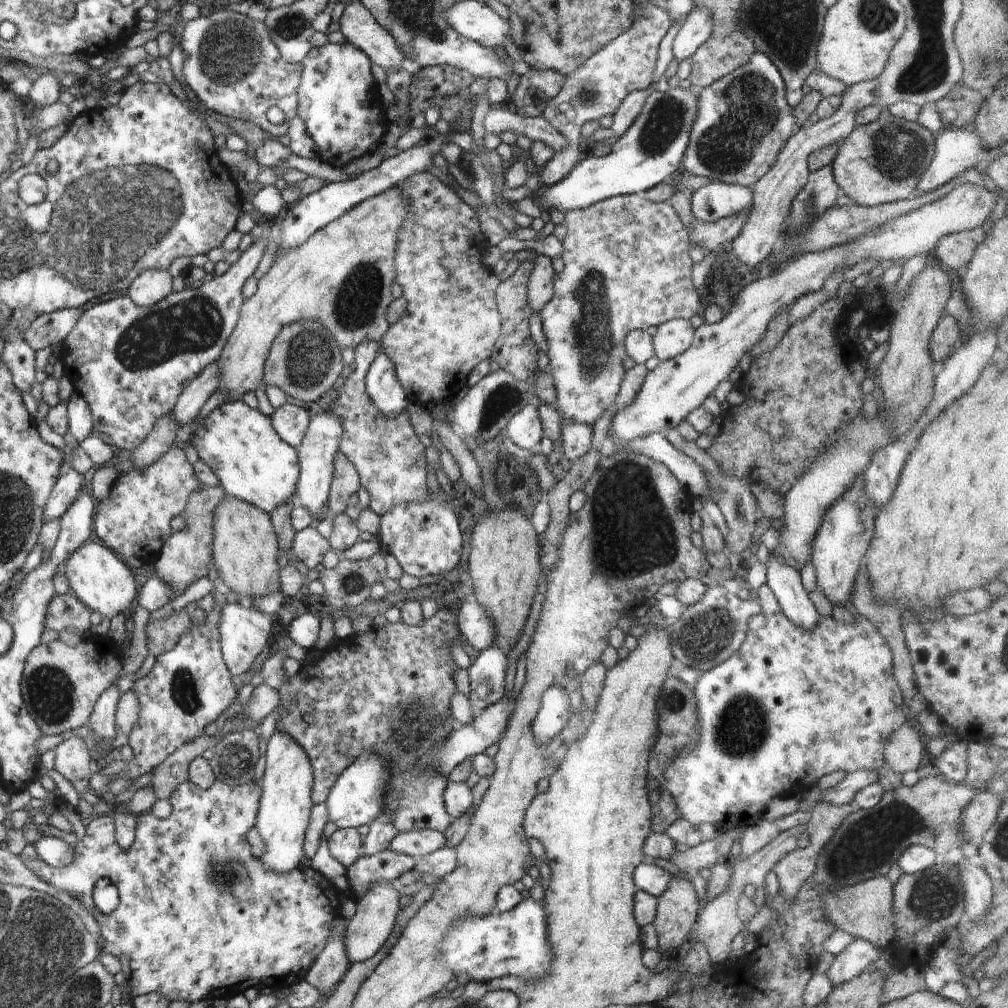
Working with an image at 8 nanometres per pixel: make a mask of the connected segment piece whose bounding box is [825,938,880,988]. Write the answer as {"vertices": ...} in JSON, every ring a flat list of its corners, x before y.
{"vertices":[[854,939,841,953,835,956,833,964,825,973,833,988,856,978,862,971,870,969,880,958,880,949,864,939]]}

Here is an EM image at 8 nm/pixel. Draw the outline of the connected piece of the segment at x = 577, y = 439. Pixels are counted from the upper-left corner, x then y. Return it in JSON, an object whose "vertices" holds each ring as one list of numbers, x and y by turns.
{"vertices":[[564,419,561,424,561,444,564,458,578,460,592,444,593,428,584,423]]}

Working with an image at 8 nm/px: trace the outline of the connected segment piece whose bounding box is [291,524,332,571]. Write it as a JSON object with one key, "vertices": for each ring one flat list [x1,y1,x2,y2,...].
{"vertices":[[315,524,297,532,292,539,291,547,297,560,304,562,309,571,320,568,322,557,332,549,329,540,318,533]]}

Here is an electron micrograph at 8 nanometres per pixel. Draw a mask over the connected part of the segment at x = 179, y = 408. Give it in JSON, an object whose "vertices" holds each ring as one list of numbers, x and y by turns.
{"vertices":[[216,360,186,385,170,412,179,426,195,422,206,400,221,386,220,380,221,368]]}

